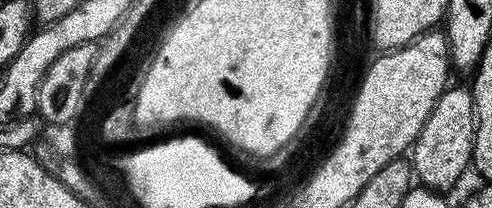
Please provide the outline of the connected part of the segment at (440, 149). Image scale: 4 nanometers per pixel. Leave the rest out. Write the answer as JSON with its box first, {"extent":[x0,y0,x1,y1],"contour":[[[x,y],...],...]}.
{"extent":[410,86,476,192],"contour":[[[449,86],[438,97],[422,133],[418,133],[415,143],[410,148],[410,162],[415,178],[433,191],[447,192],[462,171],[472,163],[472,150],[476,140],[476,103],[467,86]]]}

